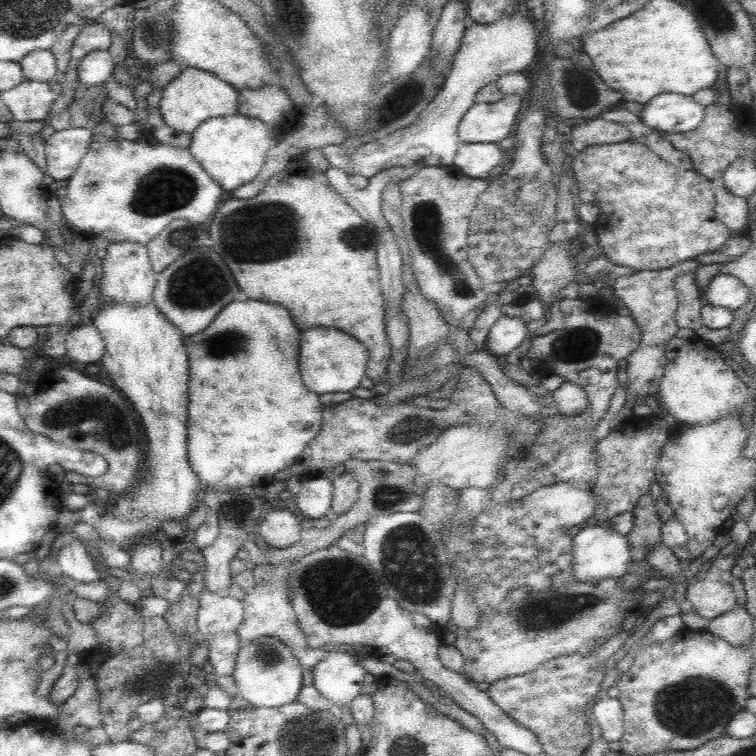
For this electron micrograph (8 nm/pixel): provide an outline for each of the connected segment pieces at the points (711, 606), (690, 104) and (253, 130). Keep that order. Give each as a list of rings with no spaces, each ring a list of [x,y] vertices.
[[[717,554],[713,566],[702,580],[693,582],[685,592],[685,597],[693,604],[692,610],[710,620],[738,604],[732,585],[722,580],[722,572],[722,556]]]
[[[666,92],[644,104],[640,119],[650,128],[658,128],[665,134],[686,133],[702,122],[704,114],[705,107],[694,97]]]
[[[240,113],[204,120],[200,126],[196,127],[196,130],[194,130],[191,136],[191,143],[188,148],[191,155],[202,165],[206,174],[224,192],[232,192],[232,190],[236,190],[243,184],[256,178],[260,174],[263,164],[266,162],[267,152],[276,144],[272,140],[272,129],[270,125],[258,120],[255,116],[242,115]]]

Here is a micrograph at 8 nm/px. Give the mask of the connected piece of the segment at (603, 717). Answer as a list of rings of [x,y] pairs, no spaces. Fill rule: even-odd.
[[[604,696],[602,699],[594,702],[592,710],[593,715],[601,730],[602,737],[608,742],[620,741],[624,735],[623,714],[624,709],[617,698]]]

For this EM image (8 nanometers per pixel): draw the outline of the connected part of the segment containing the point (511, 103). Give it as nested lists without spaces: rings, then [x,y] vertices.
[[[502,95],[498,102],[474,103],[464,114],[458,126],[460,143],[500,142],[516,126],[522,112],[522,98]]]

